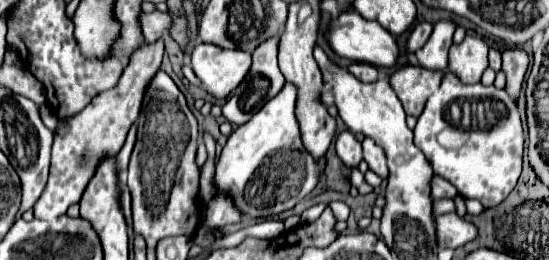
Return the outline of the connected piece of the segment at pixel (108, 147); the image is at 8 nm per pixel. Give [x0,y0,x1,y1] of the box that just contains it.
[33,39,163,221]

